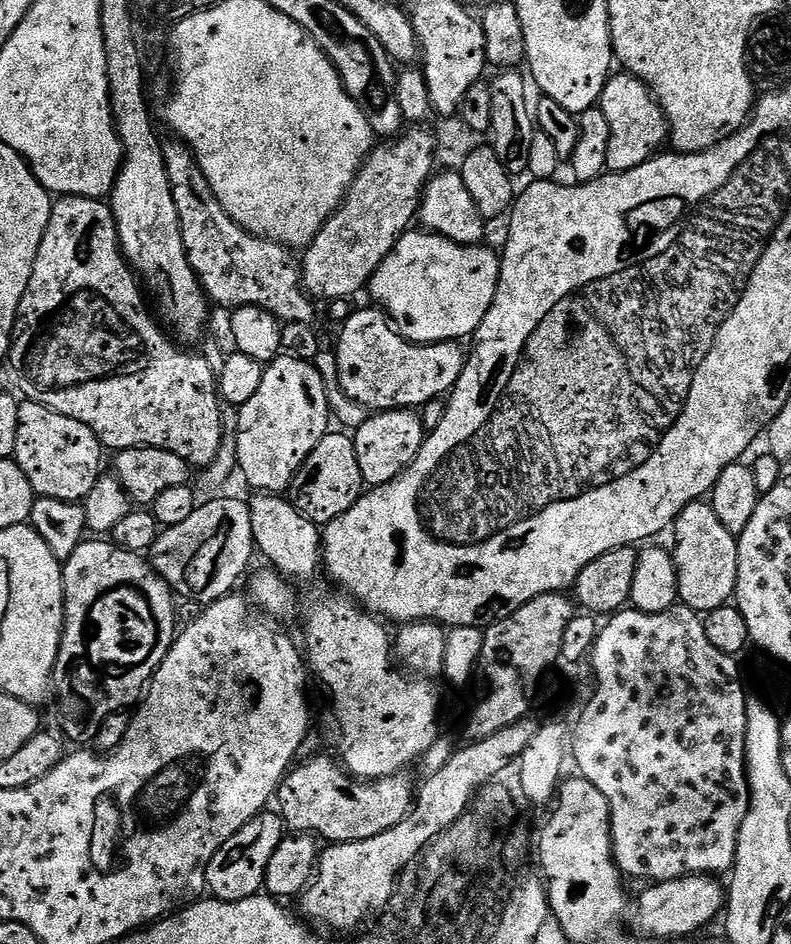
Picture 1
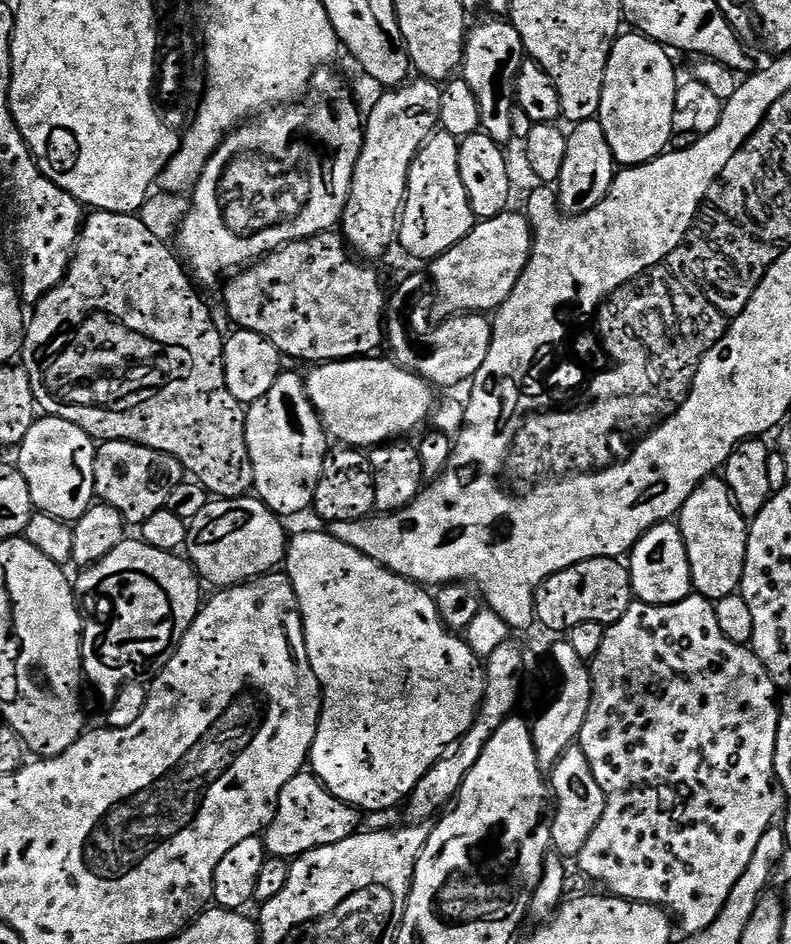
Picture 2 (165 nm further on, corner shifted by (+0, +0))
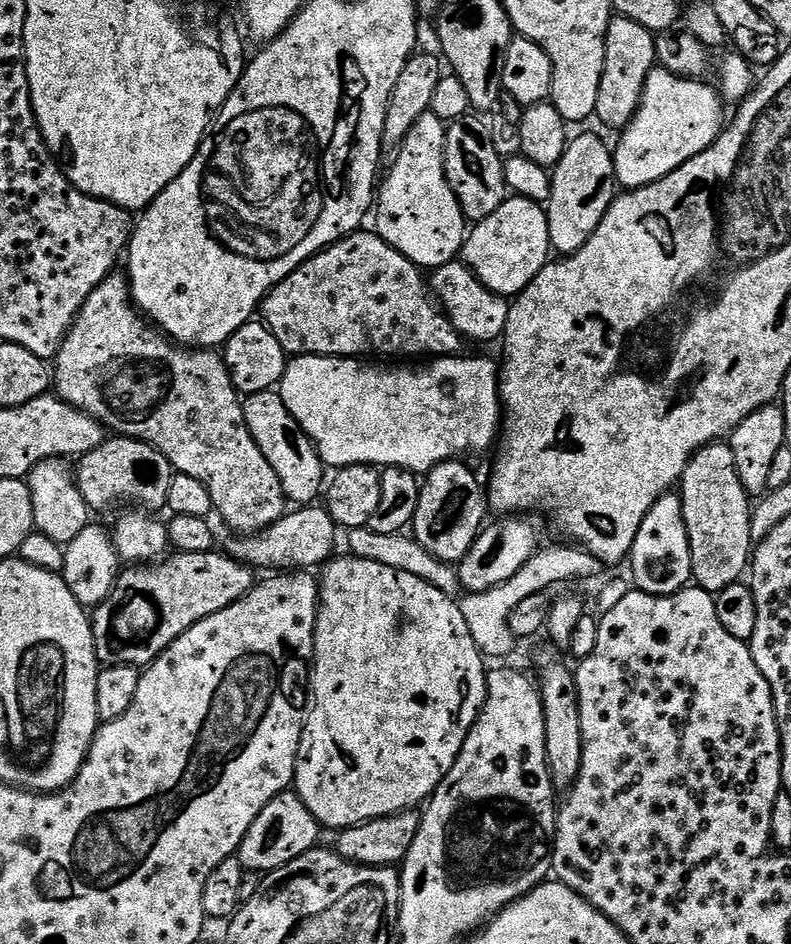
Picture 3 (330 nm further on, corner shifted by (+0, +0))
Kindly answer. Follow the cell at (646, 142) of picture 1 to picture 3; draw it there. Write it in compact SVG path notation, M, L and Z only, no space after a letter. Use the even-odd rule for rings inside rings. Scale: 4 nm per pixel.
M617 15L606 30L606 62L602 70L602 86L598 86L595 119L608 128L624 129L634 118L640 105L642 90L652 68L657 67L656 36L646 26Z

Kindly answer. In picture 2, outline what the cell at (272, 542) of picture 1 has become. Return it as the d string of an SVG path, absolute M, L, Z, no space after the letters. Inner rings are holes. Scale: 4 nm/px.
M300 532L296 537L294 535L287 541L287 552L282 563L283 571L287 572L290 582L294 586L294 594L298 598L298 606L300 607L300 617L302 618L302 626L304 627L304 641L306 642L306 654L310 666L314 670L314 674L320 683L322 693L322 703L320 705L320 721L316 727L316 737L312 743L310 753L310 771L313 776L319 778L324 789L330 794L334 794L334 798L341 804L348 804L352 808L359 810L361 813L367 812L384 812L387 808L403 805L407 801L408 795L414 790L414 786L418 786L418 782L426 774L426 770L430 770L430 766L434 766L434 762L438 762L438 758L449 751L462 737L472 729L472 724L476 720L476 714L480 711L480 701L484 698L484 678L485 669L482 667L481 661L474 654L474 650L470 650L467 639L463 635L457 634L453 629L446 627L442 622L442 618L438 614L438 606L436 605L435 595L425 585L415 584L414 581L406 579L404 576L394 574L386 566L382 566L378 562L374 562L374 558L370 558L366 554L362 554L358 550L354 550L354 546L350 546L346 542L342 542L339 535L328 532Z

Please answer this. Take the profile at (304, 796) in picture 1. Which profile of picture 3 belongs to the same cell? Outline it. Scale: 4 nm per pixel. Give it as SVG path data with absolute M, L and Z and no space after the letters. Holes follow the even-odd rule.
M289 790L274 797L270 803L254 818L250 830L242 838L238 849L238 859L245 869L257 874L267 874L276 868L281 868L290 863L294 858L311 852L317 847L316 840L322 833L322 826L306 810L306 806L296 795Z

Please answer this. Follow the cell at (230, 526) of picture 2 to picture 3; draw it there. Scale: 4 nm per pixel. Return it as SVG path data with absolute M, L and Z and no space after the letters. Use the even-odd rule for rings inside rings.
M312 504L292 510L296 512L289 511L270 527L251 533L251 536L236 539L238 541L232 543L228 549L229 555L258 570L312 570L327 563L335 553L338 529L327 509L317 506Z

